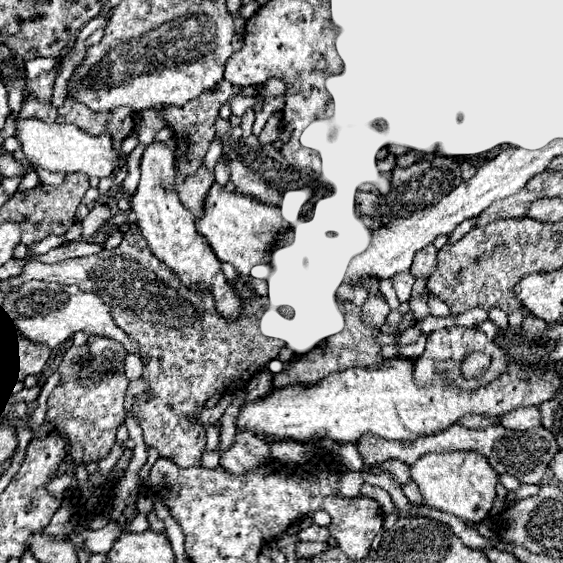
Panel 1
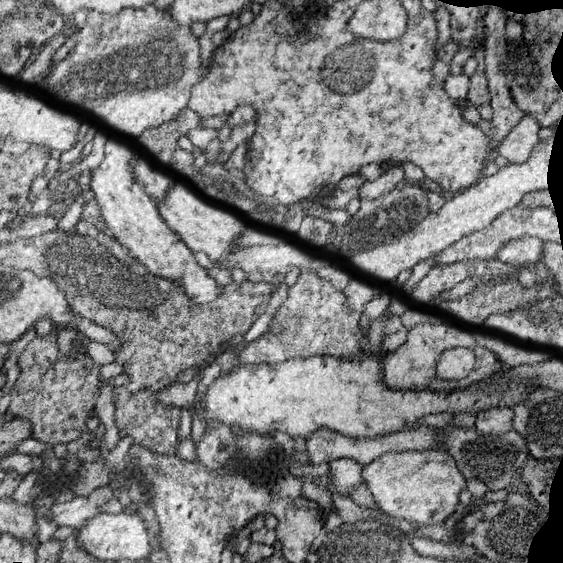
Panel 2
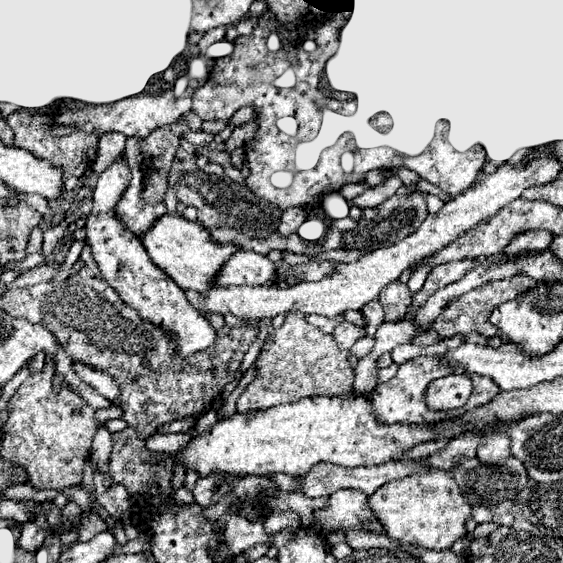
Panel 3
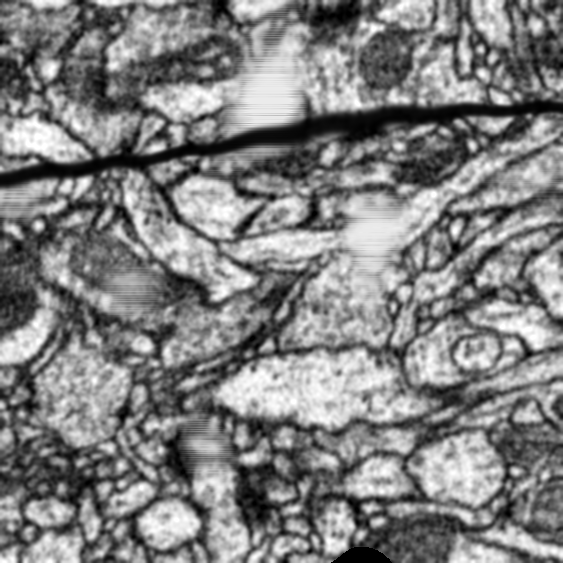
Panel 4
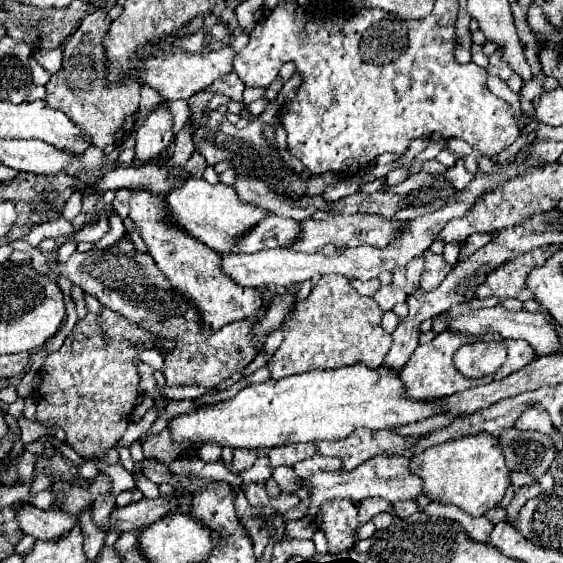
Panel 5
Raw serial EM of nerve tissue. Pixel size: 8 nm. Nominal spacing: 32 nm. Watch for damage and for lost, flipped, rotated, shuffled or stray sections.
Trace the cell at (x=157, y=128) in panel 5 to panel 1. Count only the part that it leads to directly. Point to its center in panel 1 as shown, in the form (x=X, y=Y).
(x=171, y=233)

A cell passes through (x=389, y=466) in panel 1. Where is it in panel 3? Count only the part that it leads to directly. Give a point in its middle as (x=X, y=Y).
(x=348, y=510)

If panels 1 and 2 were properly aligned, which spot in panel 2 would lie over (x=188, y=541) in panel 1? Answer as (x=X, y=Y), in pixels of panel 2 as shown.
(x=163, y=533)

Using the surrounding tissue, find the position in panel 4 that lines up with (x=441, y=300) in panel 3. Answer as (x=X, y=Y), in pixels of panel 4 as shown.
(x=478, y=249)

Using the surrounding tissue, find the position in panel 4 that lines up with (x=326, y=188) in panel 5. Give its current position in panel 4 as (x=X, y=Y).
(x=333, y=158)

